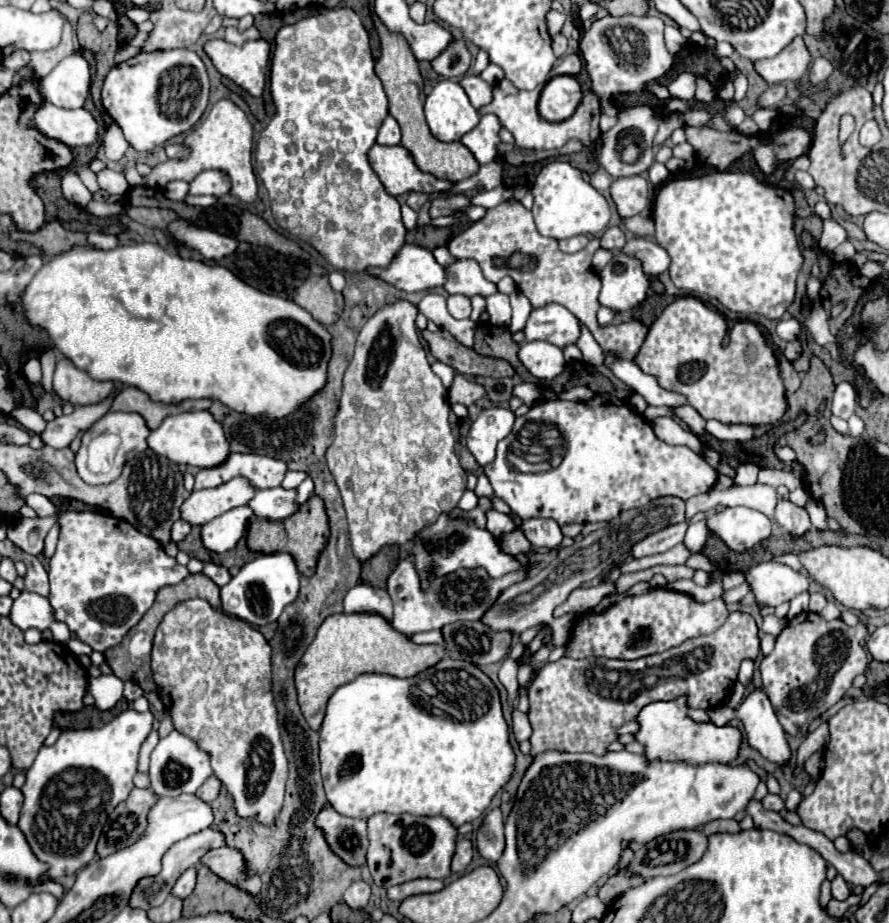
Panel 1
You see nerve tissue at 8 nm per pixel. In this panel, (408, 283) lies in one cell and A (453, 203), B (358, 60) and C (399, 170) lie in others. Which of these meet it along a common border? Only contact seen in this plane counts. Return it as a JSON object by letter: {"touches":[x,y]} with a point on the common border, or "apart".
{"A":"apart","B":{"touches":[390,260]},"C":"apart"}

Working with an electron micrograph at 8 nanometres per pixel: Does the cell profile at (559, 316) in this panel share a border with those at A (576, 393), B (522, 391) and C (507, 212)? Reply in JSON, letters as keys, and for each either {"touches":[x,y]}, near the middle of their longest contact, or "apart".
{"A":"apart","B":"apart","C":{"touches":[563,306]}}

